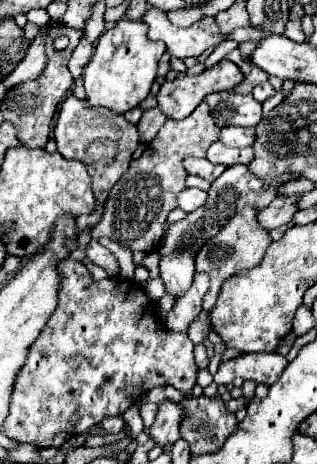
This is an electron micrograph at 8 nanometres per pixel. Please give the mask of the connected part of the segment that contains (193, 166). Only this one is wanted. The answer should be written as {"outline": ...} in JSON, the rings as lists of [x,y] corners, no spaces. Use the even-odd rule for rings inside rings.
{"outline":[[[194,157],[184,159],[184,167],[186,167],[186,171],[190,175],[198,175],[198,177],[208,179],[208,181],[218,179],[224,173],[224,169],[226,169],[224,165],[214,165],[208,159],[194,159]]]}

